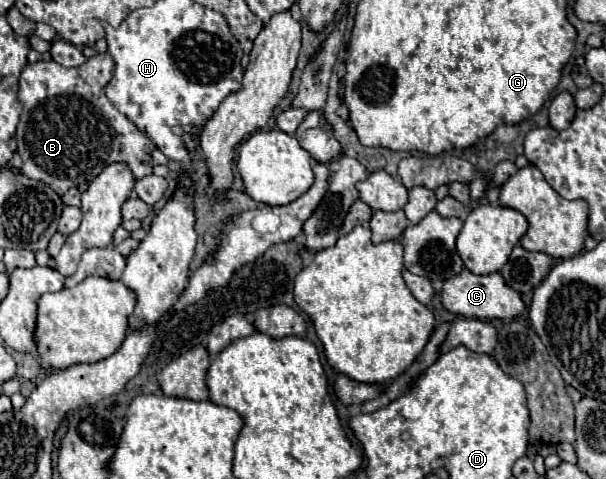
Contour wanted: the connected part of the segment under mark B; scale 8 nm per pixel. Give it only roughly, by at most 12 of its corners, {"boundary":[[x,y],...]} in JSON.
{"boundary":[[115,62],[27,64],[21,172],[59,196],[155,144],[107,98]]}

